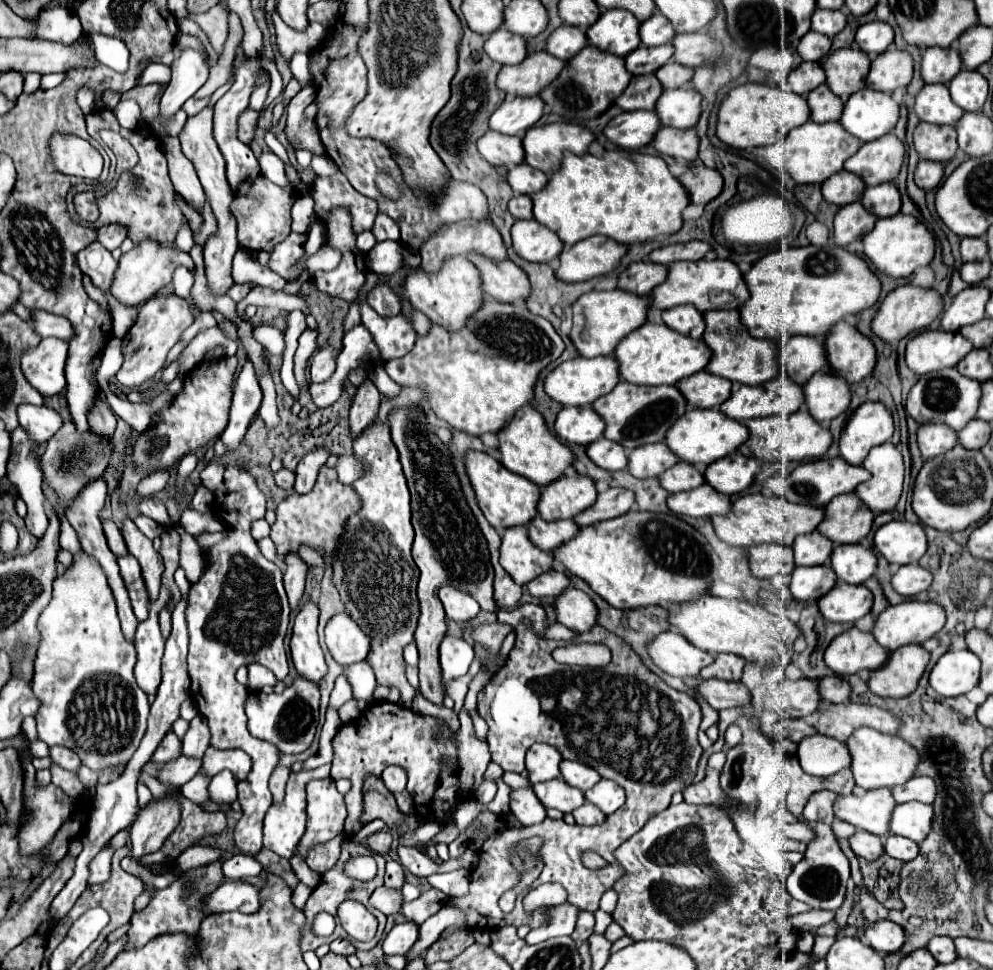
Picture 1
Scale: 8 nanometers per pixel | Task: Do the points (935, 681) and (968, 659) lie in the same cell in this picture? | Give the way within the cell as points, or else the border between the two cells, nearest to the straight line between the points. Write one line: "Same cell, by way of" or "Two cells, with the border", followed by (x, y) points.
Same cell, by way of (951, 674)

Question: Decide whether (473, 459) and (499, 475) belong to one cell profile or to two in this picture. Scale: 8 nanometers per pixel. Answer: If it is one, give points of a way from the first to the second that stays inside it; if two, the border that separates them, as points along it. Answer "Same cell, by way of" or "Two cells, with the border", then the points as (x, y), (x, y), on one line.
Same cell, by way of (485, 470)

